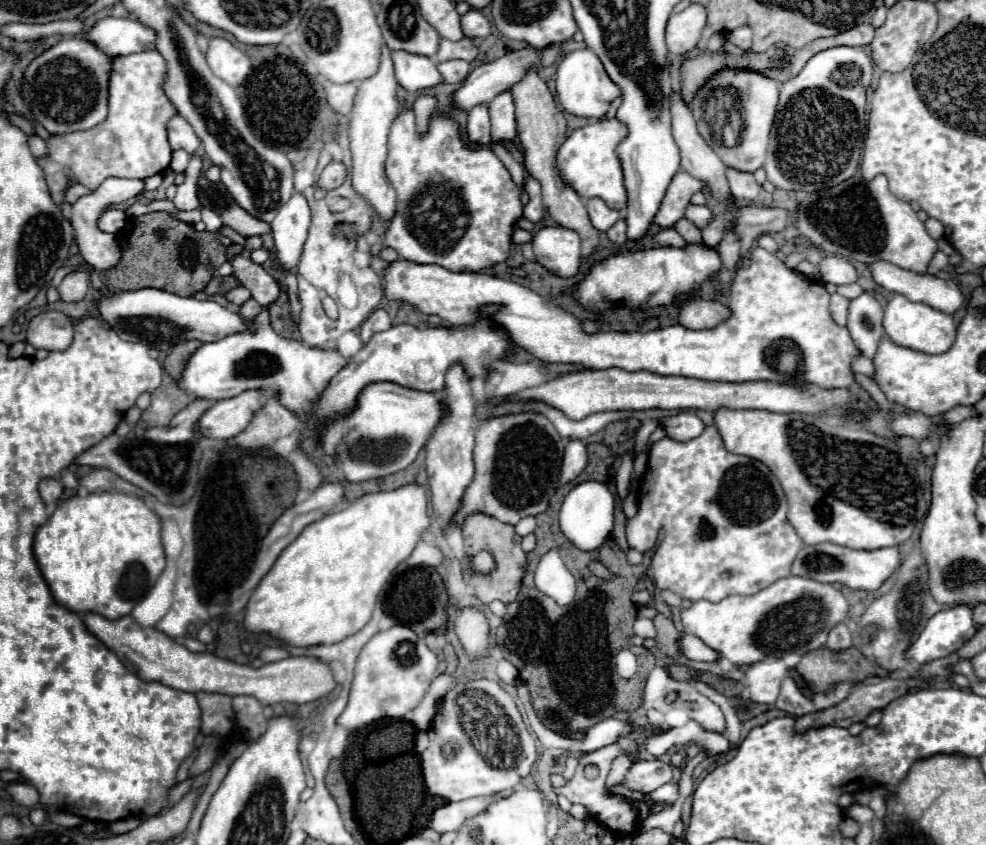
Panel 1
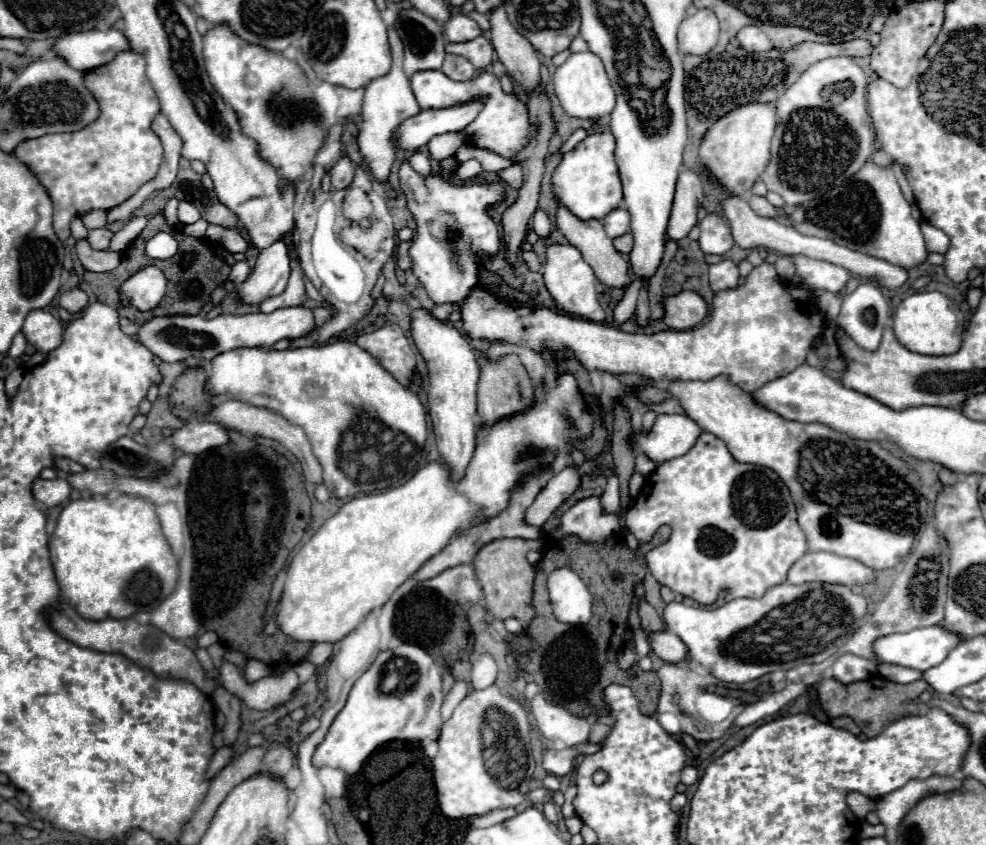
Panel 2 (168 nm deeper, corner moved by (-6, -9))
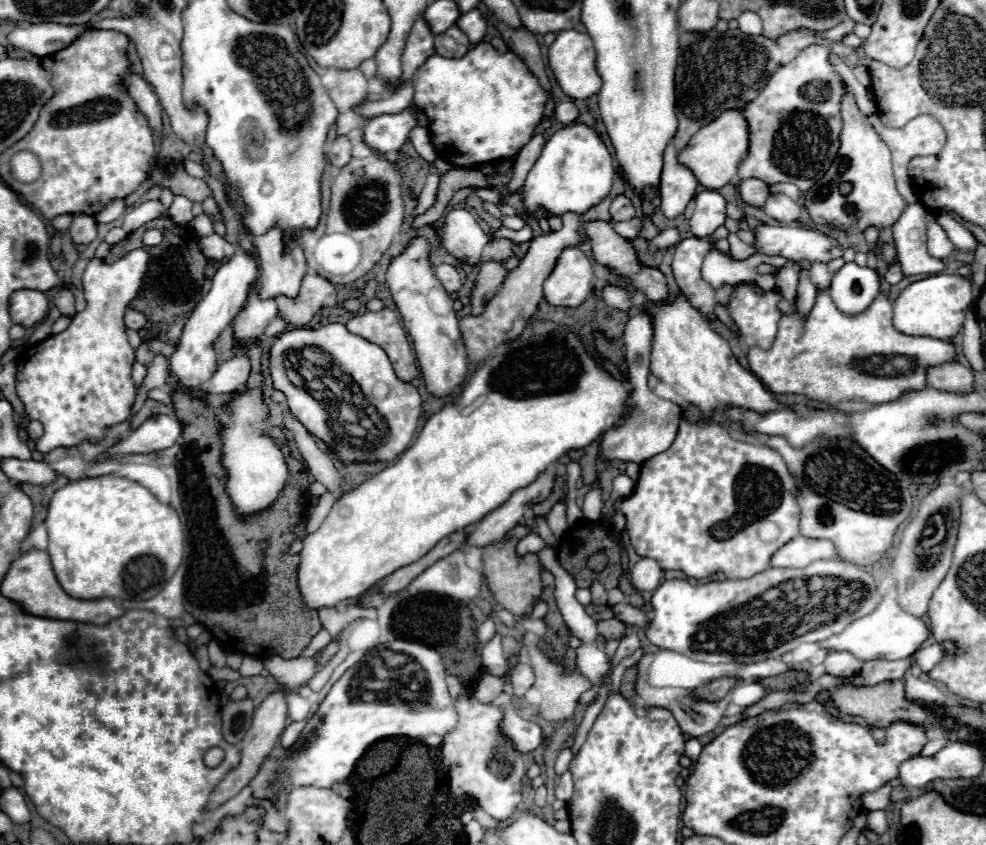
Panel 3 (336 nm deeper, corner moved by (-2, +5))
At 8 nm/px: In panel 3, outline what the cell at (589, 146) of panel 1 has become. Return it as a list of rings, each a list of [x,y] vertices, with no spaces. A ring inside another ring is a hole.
[[[572,122],[550,136],[540,158],[528,172],[520,194],[524,210],[528,216],[536,216],[538,208],[556,216],[562,216],[566,212],[582,214],[608,196],[614,174],[616,168],[602,138],[586,124]]]

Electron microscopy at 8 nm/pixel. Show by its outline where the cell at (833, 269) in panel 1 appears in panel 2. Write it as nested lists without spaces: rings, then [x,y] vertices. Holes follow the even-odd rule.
[[[792,256],[798,276],[812,288],[812,290],[828,290],[828,292],[842,292],[852,278],[846,268],[840,268],[830,262],[812,260],[804,256]]]

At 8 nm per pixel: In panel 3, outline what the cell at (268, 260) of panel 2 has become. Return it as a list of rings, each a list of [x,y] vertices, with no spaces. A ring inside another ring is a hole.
[[[238,248],[236,254],[218,268],[216,278],[212,278],[210,292],[188,314],[186,324],[182,328],[182,336],[178,340],[178,346],[174,348],[174,352],[168,358],[168,370],[180,382],[180,386],[190,388],[190,390],[202,388],[204,382],[216,372],[218,364],[216,364],[214,342],[218,340],[218,336],[226,330],[226,326],[234,320],[234,316],[244,306],[250,284],[254,284],[256,278],[258,278],[258,260],[248,256],[242,248]]]

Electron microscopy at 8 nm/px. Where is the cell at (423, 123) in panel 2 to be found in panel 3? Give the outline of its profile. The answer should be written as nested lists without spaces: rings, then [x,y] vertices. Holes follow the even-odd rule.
[[[406,108],[400,114],[382,114],[366,122],[362,142],[374,152],[396,152],[408,140],[410,130],[416,126],[412,108]]]

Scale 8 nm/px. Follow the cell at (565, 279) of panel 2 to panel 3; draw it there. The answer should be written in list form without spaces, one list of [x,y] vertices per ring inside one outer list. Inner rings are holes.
[[[566,248],[544,282],[544,298],[552,306],[580,306],[592,294],[592,264],[580,248]]]

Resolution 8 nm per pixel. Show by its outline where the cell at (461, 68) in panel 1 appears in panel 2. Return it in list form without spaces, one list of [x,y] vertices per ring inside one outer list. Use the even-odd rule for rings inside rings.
[[[446,54],[446,60],[444,60],[444,66],[442,66],[442,72],[456,80],[456,82],[466,82],[466,80],[472,80],[474,78],[474,66],[462,58],[462,56],[454,56],[454,54]]]

